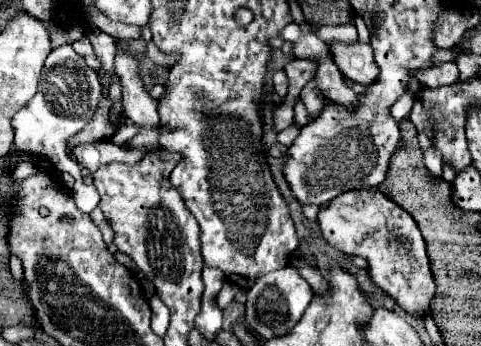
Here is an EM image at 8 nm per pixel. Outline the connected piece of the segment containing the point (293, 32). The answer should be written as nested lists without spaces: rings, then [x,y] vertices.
[[[291,22],[287,28],[283,28],[281,30],[281,34],[279,34],[283,40],[289,40],[289,42],[297,42],[299,40],[299,36],[305,36],[305,32],[299,28],[299,24],[295,24],[295,22]]]

